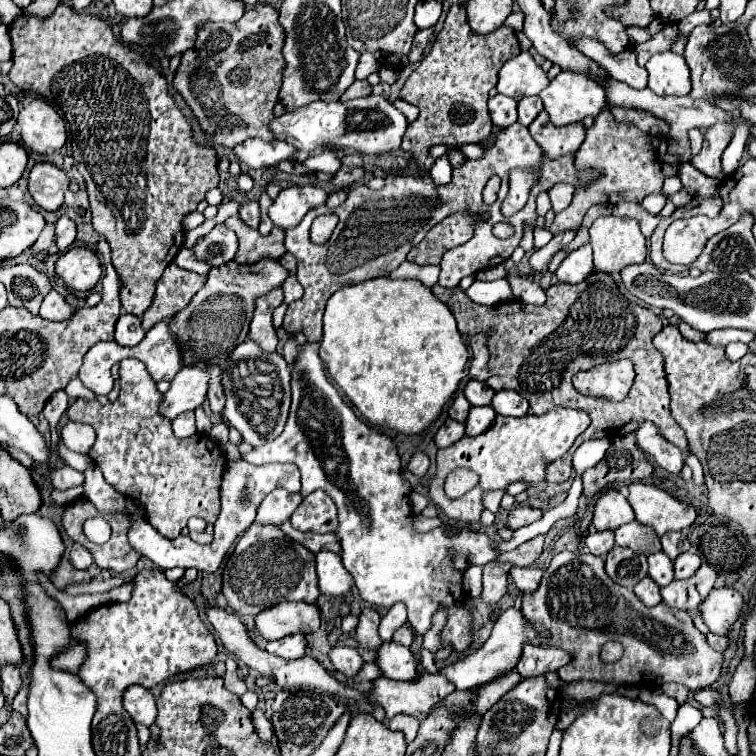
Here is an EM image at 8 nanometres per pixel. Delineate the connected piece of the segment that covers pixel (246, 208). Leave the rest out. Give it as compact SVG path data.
M240 202L238 216L250 228L258 228L258 224L260 224L260 206L258 206L258 202Z

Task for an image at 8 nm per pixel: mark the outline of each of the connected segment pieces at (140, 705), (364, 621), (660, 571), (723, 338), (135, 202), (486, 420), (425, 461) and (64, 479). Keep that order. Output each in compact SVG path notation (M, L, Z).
M130 686L124 692L124 708L134 722L142 722L146 726L150 726L156 718L156 700L152 692L142 686Z
M364 608L360 614L360 622L356 626L356 642L360 648L364 650L376 650L380 648L382 640L378 636L378 624L380 624L380 616L374 608Z
M656 552L648 556L648 576L658 584L666 586L674 580L674 570L672 570L672 560L664 552Z
M732 328L730 330L714 330L714 332L706 334L706 342L714 344L714 346L726 346L736 340L748 344L750 340L754 340L754 334L748 330L732 330Z
M60 2L50 18L42 20L34 16L20 16L10 26L10 36L14 44L14 68L8 76L18 88L36 92L58 112L62 110L70 128L72 158L86 182L92 226L108 240L112 248L112 264L124 282L120 292L122 312L142 316L154 300L156 282L160 280L164 268L182 248L184 216L194 212L198 202L204 200L206 190L216 186L216 150L210 144L194 142L190 122L168 94L166 76L148 64L140 54L124 46L104 18L76 12L70 4Z
M472 406L472 408L470 408L470 414L468 414L466 422L464 422L466 434L468 434L468 436L482 434L484 430L490 428L490 424L494 422L494 418L496 418L496 412L492 410L492 406L480 406L480 408Z
M418 452L412 456L408 470L416 476L416 478L426 478L428 476L428 468L430 468L430 458L424 452Z
M60 464L60 466L54 467L49 465L46 468L46 472L50 474L50 482L60 488L60 490L66 490L72 487L80 486L84 483L84 474L71 468L68 465Z

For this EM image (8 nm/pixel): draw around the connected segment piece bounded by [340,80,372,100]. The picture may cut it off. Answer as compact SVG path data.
M356 80L340 100L350 100L350 98L360 98L364 94L370 94L372 92L372 86L368 84L368 80Z

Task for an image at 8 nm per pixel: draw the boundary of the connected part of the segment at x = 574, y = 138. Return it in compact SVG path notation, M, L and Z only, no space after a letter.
M544 110L536 116L536 120L528 128L532 138L540 144L540 148L550 160L556 160L566 154L576 154L580 144L584 142L584 132L586 132L582 122L560 128L554 126Z

